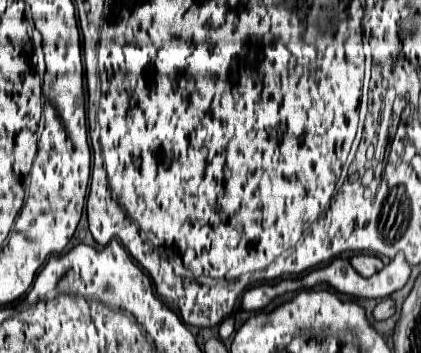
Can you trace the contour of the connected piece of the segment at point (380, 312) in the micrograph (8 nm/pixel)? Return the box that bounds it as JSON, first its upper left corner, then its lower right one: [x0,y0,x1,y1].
[373,299,395,321]

